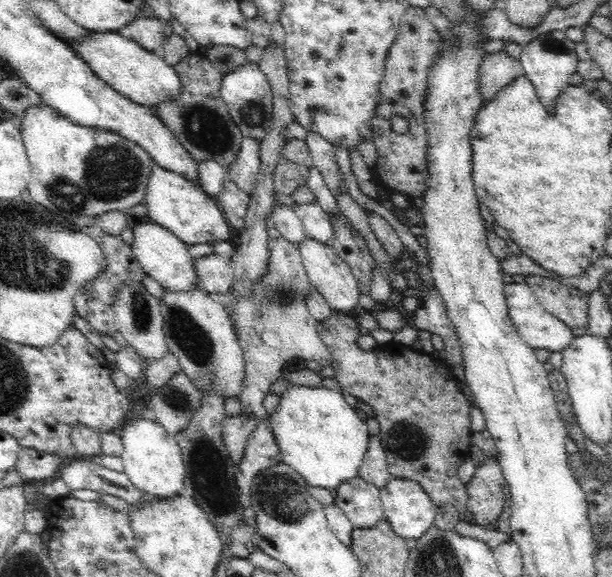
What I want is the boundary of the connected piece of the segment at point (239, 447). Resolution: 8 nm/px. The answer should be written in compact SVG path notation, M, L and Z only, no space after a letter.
M237 415L235 417L226 416L222 421L222 440L227 449L230 461L236 469L239 468L246 452L246 445L254 426L256 426L257 417L246 417L246 415Z

